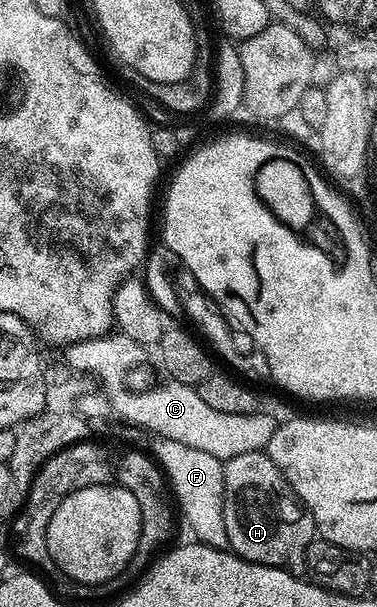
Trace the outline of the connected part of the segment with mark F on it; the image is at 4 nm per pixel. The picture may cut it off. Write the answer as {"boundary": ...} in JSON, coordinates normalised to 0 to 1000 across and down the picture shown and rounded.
{"boundary":[[[419,720],[398,725],[398,748],[448,797],[451,814],[469,830],[472,847],[507,867],[520,890],[557,901],[602,901],[597,852],[592,850],[592,764],[594,758],[565,753],[565,746],[533,746],[480,727],[448,727]]]}

